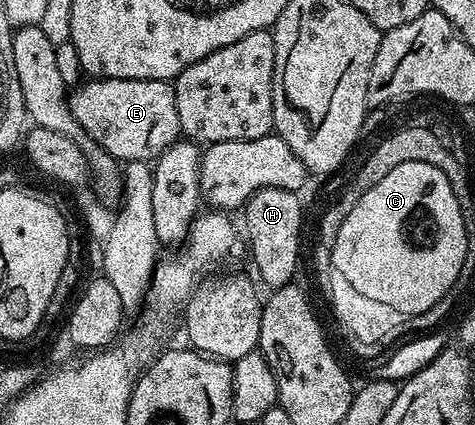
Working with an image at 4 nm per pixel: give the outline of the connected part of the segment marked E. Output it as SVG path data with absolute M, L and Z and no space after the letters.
M89 78L84 82L68 93L69 110L85 135L96 140L101 149L119 162L153 162L163 150L177 143L181 127L170 81Z

